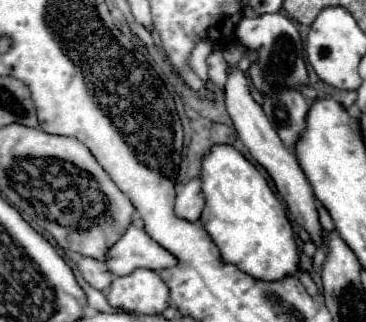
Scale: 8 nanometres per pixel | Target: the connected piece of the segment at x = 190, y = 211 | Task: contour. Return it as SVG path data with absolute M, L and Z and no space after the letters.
M194 178L178 190L174 212L182 220L196 222L196 220L200 220L202 208L204 208L204 196L202 196L202 188L200 188L200 180Z

